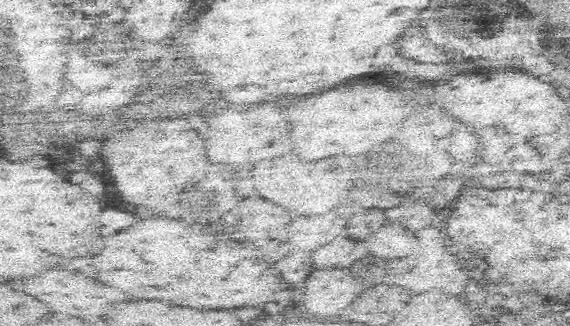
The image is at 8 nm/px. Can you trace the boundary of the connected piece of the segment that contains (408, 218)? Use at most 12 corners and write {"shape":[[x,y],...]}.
{"shape":[[428,202],[385,210],[386,223],[417,232],[440,225]]}

